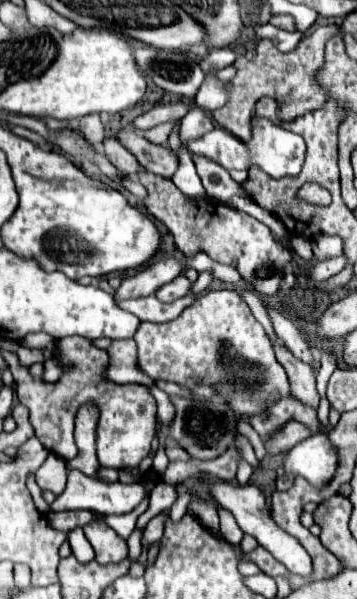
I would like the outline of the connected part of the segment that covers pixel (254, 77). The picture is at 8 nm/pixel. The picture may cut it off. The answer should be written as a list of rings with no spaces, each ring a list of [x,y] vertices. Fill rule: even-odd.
[[[320,26],[312,34],[304,36],[300,44],[292,52],[280,52],[272,46],[270,40],[260,40],[258,44],[258,56],[254,60],[246,60],[242,54],[236,58],[234,68],[236,76],[226,82],[228,86],[228,102],[212,112],[212,118],[218,122],[220,128],[232,132],[240,140],[250,138],[250,118],[254,114],[254,104],[262,96],[272,96],[280,104],[280,118],[294,120],[296,116],[302,116],[318,108],[326,100],[326,94],[318,88],[318,82],[314,80],[314,72],[322,68],[324,62],[324,44],[326,40],[334,36],[334,26]]]

